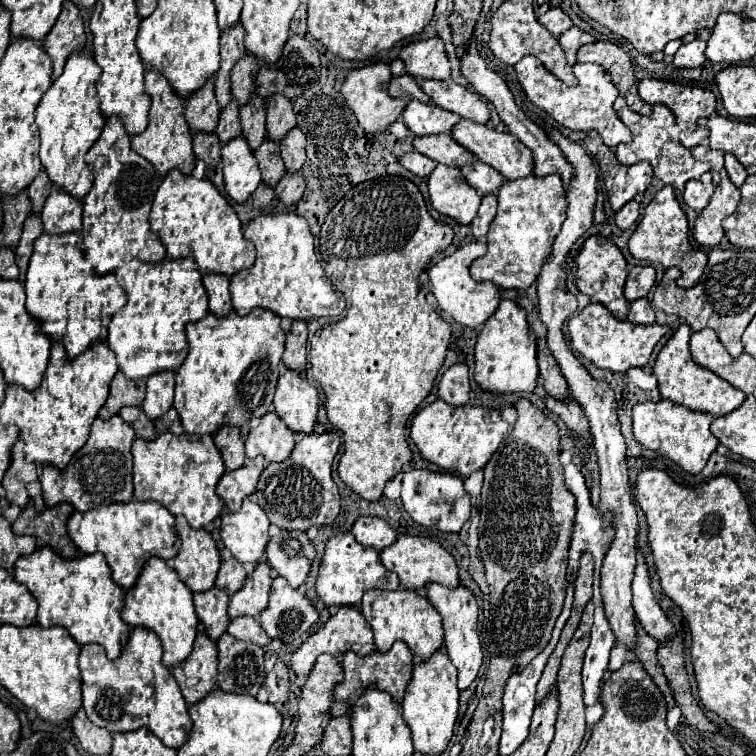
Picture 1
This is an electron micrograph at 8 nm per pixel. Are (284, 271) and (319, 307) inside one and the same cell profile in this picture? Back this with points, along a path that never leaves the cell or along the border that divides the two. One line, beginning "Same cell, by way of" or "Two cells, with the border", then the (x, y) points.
Same cell, by way of (306, 280), (312, 305)

